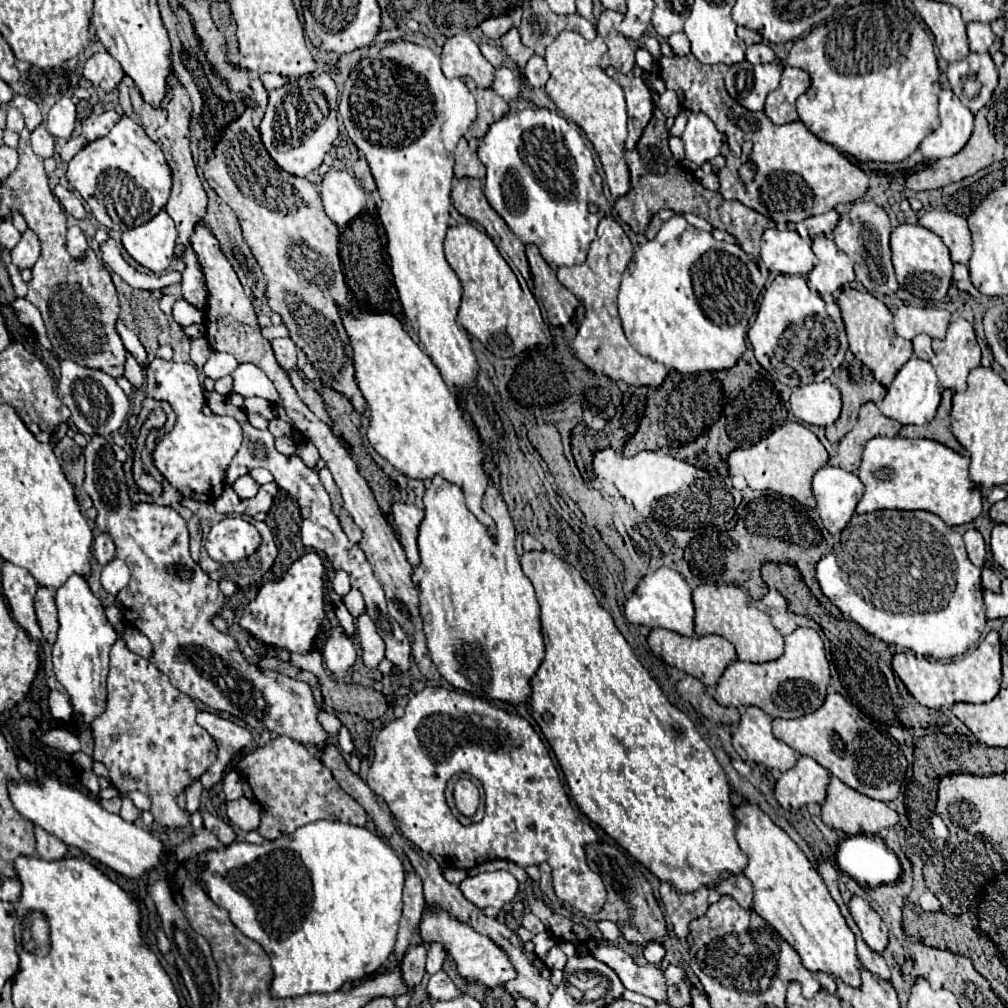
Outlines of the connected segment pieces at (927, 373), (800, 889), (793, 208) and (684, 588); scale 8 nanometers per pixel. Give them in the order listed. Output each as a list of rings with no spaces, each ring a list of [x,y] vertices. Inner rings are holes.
[[[911,357],[897,373],[891,387],[887,389],[887,395],[879,403],[879,409],[885,417],[891,417],[901,425],[925,425],[935,417],[939,401],[941,401],[941,387],[933,365],[919,357]]]
[[[755,805],[735,807],[733,815],[737,819],[737,843],[749,857],[743,875],[751,879],[755,889],[753,911],[759,913],[801,955],[803,965],[811,973],[823,971],[859,989],[863,965],[857,955],[855,935],[847,927],[839,905],[833,901],[813,863],[789,839],[789,835]]]
[[[691,53],[689,55],[673,55],[659,59],[661,79],[667,89],[675,91],[683,109],[703,111],[711,121],[715,121],[717,129],[725,135],[729,143],[729,155],[725,157],[725,167],[717,169],[719,177],[719,193],[723,199],[739,201],[757,213],[773,219],[775,223],[797,223],[813,215],[827,213],[841,203],[853,203],[861,199],[869,187],[869,177],[849,163],[845,155],[841,155],[833,145],[821,141],[813,135],[801,121],[787,125],[773,125],[765,113],[747,111],[735,99],[729,97],[725,89],[725,73],[727,65],[703,65]],[[743,141],[753,143],[753,151],[749,161],[755,163],[757,171],[751,183],[743,183],[739,179],[741,145]]]
[[[659,567],[657,571],[645,575],[633,595],[625,601],[625,617],[633,625],[645,627],[663,627],[675,631],[685,637],[693,637],[693,601],[691,601],[691,587],[687,581],[669,567]]]

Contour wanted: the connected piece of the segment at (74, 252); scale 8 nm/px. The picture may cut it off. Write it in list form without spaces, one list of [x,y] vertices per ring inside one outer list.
[[[69,227],[67,229],[67,251],[69,251],[69,255],[77,261],[83,261],[87,249],[89,249],[89,245],[87,245],[83,231],[79,227]]]

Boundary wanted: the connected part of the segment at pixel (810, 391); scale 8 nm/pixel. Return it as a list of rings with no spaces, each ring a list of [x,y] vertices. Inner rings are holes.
[[[831,381],[811,383],[793,391],[791,409],[799,421],[825,427],[839,419],[841,393]]]

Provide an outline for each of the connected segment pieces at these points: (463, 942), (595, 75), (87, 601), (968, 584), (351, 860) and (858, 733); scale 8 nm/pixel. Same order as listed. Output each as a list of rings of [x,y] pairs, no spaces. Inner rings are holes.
[[[425,905],[423,917],[419,923],[419,937],[425,947],[429,947],[431,943],[441,943],[443,949],[453,957],[459,975],[467,983],[479,983],[485,989],[495,989],[495,987],[505,987],[511,979],[517,977],[517,971],[511,965],[511,959],[505,953],[505,949],[493,943],[487,935],[477,933],[471,925],[449,915],[449,911],[439,911],[433,905]]]
[[[565,30],[549,47],[547,47],[547,53],[545,53],[545,61],[547,61],[547,69],[551,73],[545,89],[547,89],[547,95],[551,97],[551,101],[561,109],[561,113],[575,121],[587,135],[587,139],[593,143],[601,163],[603,163],[603,169],[605,169],[605,181],[611,189],[611,195],[613,199],[625,195],[629,191],[629,169],[627,169],[627,163],[623,159],[623,153],[625,153],[625,137],[627,137],[627,109],[625,109],[625,95],[623,95],[623,89],[617,81],[613,81],[611,77],[607,77],[605,73],[606,68],[613,65],[607,65],[607,47],[609,51],[609,45],[607,41],[603,41],[601,37],[593,39],[593,41],[587,41],[583,39],[579,33],[575,31]]]
[[[71,575],[63,587],[57,589],[57,609],[59,609],[59,635],[53,645],[53,671],[59,683],[71,697],[73,715],[65,725],[71,733],[81,735],[81,731],[91,733],[91,723],[105,713],[107,707],[107,673],[109,673],[109,651],[117,641],[115,629],[109,625],[101,601],[91,593],[87,581],[79,575]]]
[[[875,511],[853,515],[839,543],[833,545],[833,553],[817,563],[817,581],[823,595],[867,633],[889,645],[907,647],[915,655],[951,659],[963,655],[985,629],[979,569],[983,563],[985,541],[977,529],[961,537],[929,511]],[[857,569],[867,581],[851,581]]]
[[[321,819],[321,821],[307,823],[307,825],[299,827],[293,835],[285,835],[285,837],[279,837],[273,841],[265,841],[261,845],[251,845],[247,841],[235,841],[231,845],[223,845],[223,847],[211,849],[211,851],[203,851],[203,853],[195,855],[195,863],[201,869],[199,869],[199,877],[193,877],[193,879],[205,887],[207,895],[211,897],[211,901],[215,905],[229,911],[233,925],[243,935],[257,941],[267,951],[267,955],[271,957],[271,965],[273,965],[273,973],[275,973],[273,983],[271,983],[271,995],[273,997],[299,997],[299,995],[307,995],[307,993],[333,993],[345,981],[363,979],[363,977],[375,973],[387,961],[387,957],[393,951],[397,929],[399,929],[399,919],[401,919],[401,907],[403,907],[401,891],[403,891],[405,871],[403,871],[403,863],[395,855],[395,851],[383,839],[379,839],[375,833],[371,833],[365,827],[357,827],[357,825],[333,821],[333,819]]]
[[[829,693],[825,703],[811,715],[797,719],[773,719],[773,735],[787,743],[793,751],[813,757],[831,775],[871,799],[887,803],[899,795],[901,781],[907,771],[907,761],[899,743],[893,737],[879,733],[863,719],[861,711],[839,693]]]

